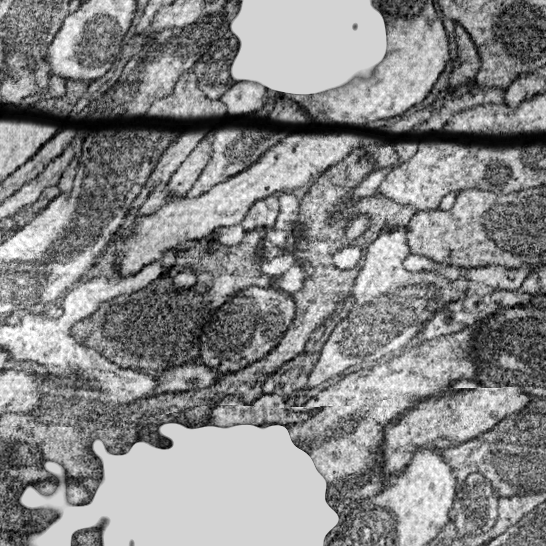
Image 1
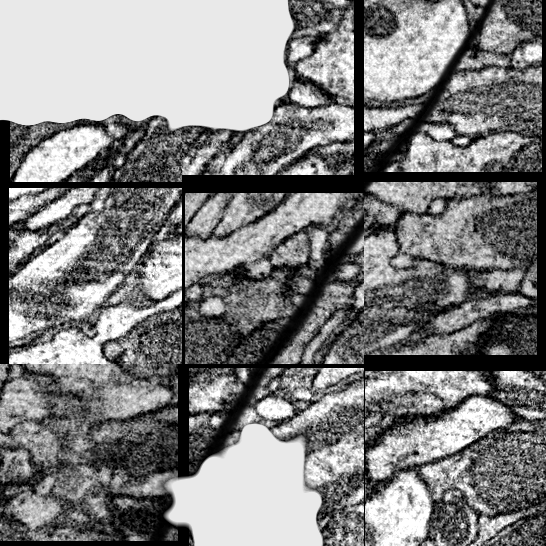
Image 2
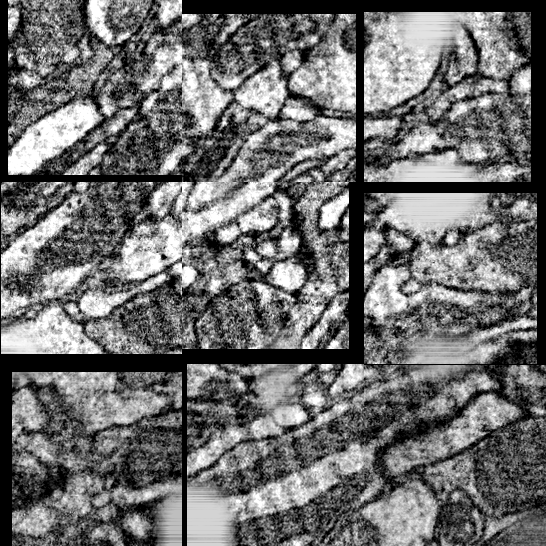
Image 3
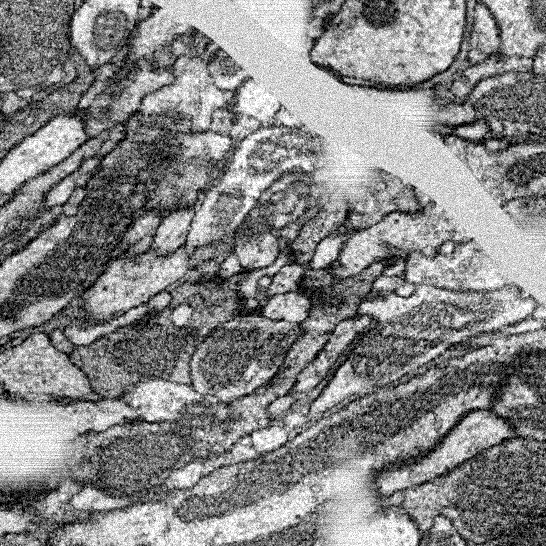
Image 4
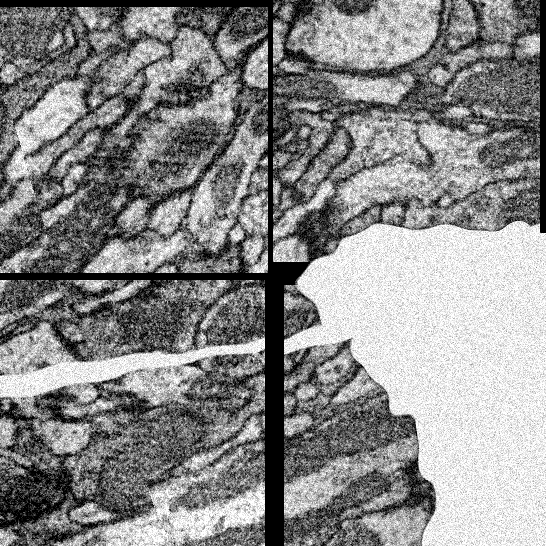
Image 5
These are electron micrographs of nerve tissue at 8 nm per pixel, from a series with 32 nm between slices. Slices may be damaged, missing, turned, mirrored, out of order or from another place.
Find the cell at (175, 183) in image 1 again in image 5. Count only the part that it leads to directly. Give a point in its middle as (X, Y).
(169, 216)

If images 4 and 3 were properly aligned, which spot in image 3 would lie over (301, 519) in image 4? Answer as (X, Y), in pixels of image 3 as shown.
(324, 494)

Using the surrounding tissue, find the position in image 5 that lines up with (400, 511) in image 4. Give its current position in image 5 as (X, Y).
(428, 500)

